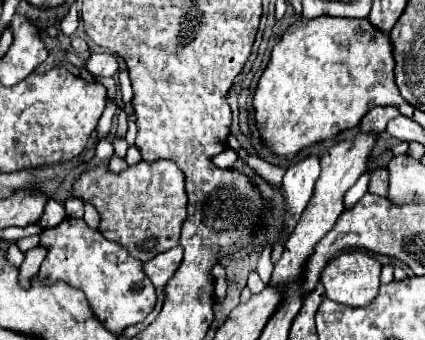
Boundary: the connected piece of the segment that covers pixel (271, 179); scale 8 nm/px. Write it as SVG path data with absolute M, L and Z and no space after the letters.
M233 134L229 135L227 146L236 149L240 159L243 160L252 169L254 169L274 188L281 186L283 176L286 172L285 168L272 165L256 155L248 154L248 152L240 146L238 140Z

